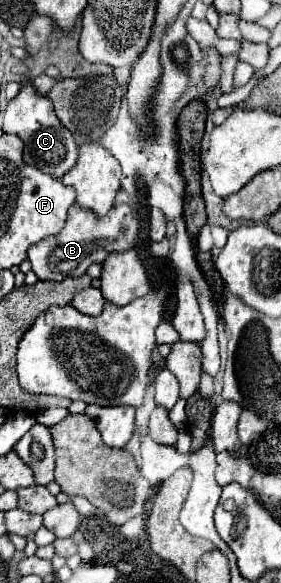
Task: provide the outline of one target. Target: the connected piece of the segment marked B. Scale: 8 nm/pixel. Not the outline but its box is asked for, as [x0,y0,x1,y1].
[29,204,139,280]

